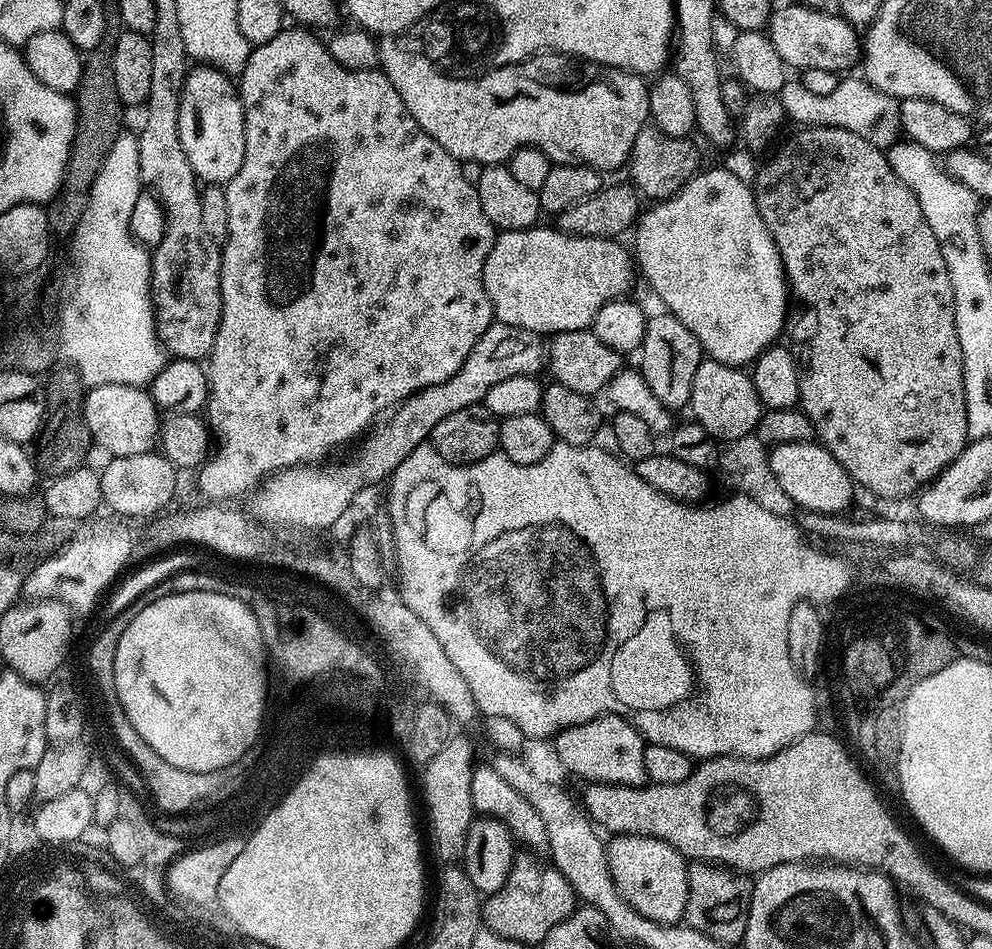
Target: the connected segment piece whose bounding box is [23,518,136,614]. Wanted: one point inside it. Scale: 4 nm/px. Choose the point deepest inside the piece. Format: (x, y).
(88, 565)

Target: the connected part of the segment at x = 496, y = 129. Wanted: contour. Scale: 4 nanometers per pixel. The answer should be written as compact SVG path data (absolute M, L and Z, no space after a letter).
M407 34L381 35L378 40L378 54L380 55L379 71L383 72L386 78L390 78L390 86L394 86L394 90L398 90L398 98L402 98L408 115L414 118L414 122L418 122L418 126L422 126L422 130L426 130L426 134L430 134L430 138L434 138L434 142L438 142L438 146L442 146L459 161L473 160L483 165L504 164L508 157L514 154L514 150L537 148L542 150L542 154L546 154L552 159L553 164L588 164L591 168L607 174L611 168L623 169L627 165L628 158L632 155L634 138L638 138L638 134L650 120L648 115L650 110L649 85L646 83L645 77L637 76L635 72L626 72L622 68L605 68L602 64L593 64L579 58L569 58L564 54L537 54L529 59L521 60L518 64L507 64L504 68L498 69L496 76L476 80L476 84L460 84L456 80L443 80L441 76L436 76L436 72L432 72L432 68L428 68L424 56L419 56L415 42Z

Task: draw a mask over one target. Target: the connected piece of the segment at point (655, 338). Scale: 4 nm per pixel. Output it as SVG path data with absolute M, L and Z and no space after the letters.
M660 310L660 313L649 315L644 344L638 353L638 371L646 378L646 386L654 390L658 402L673 410L689 407L688 399L690 390L694 386L694 370L698 370L702 359L702 349L698 338L682 326L677 316L673 316L667 310Z

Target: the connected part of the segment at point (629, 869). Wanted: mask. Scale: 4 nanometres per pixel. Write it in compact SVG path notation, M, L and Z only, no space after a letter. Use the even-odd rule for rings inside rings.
M613 835L607 841L608 865L620 897L638 914L659 924L674 924L684 919L688 897L689 861L674 846L653 836Z

